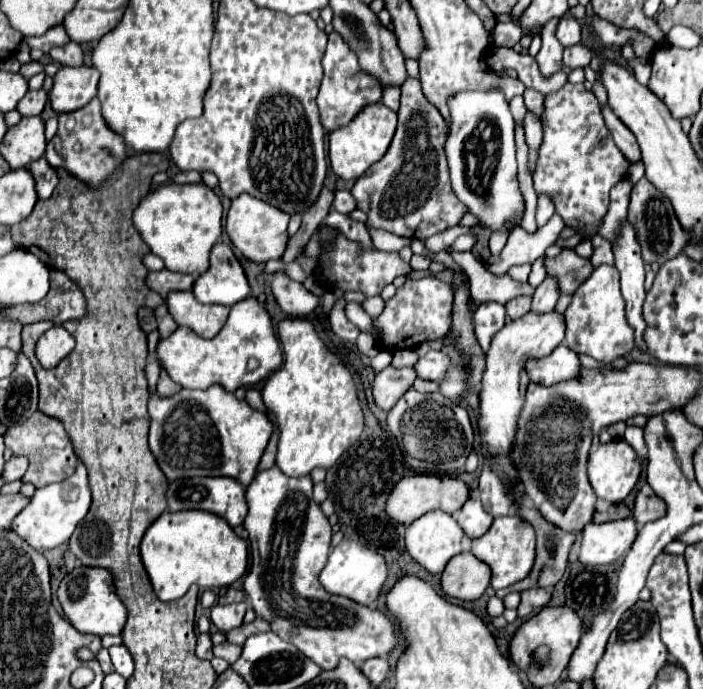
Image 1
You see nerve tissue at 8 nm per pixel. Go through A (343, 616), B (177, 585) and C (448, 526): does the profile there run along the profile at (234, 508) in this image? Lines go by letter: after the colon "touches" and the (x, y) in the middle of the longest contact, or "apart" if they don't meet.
A: touches (247, 506)
B: touches (204, 512)
C: apart

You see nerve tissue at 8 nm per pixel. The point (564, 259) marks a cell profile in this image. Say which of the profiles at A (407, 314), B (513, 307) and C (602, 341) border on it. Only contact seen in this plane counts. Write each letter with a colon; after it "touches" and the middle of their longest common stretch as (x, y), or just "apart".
A: apart
B: apart
C: touches (583, 281)

